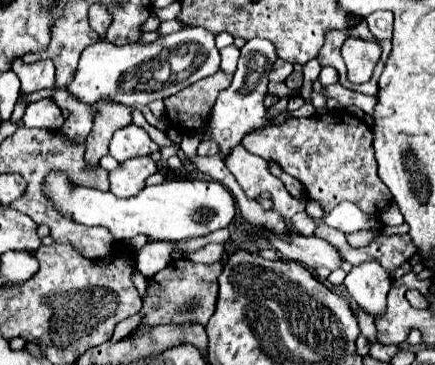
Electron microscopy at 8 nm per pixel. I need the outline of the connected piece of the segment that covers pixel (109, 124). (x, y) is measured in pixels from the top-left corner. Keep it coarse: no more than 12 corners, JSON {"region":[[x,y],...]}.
{"region":[[98,101],[84,161],[98,167],[116,129],[130,123],[130,107]]}

